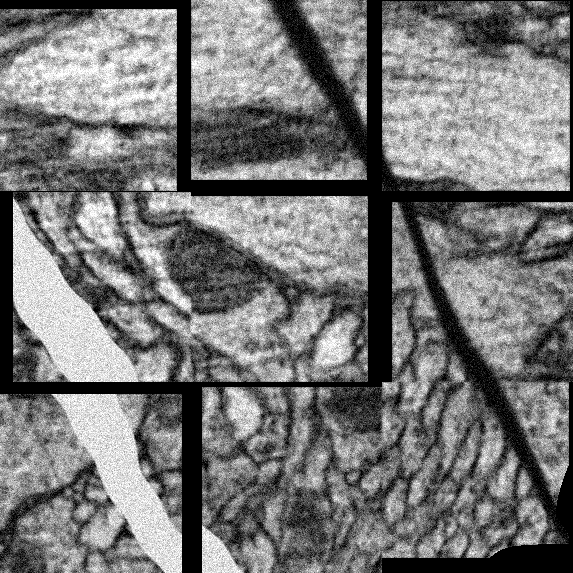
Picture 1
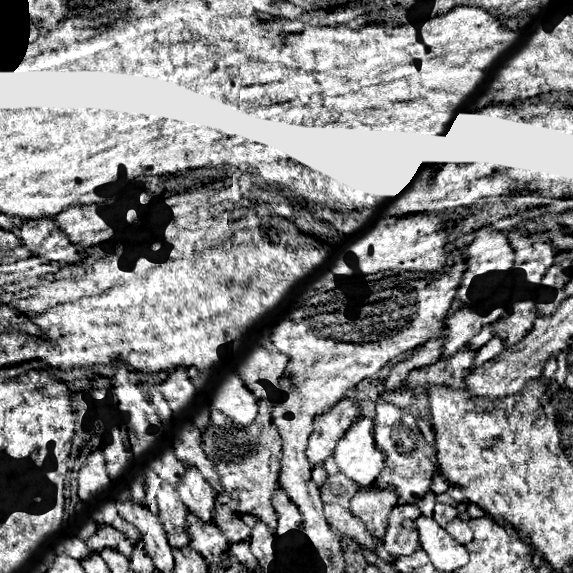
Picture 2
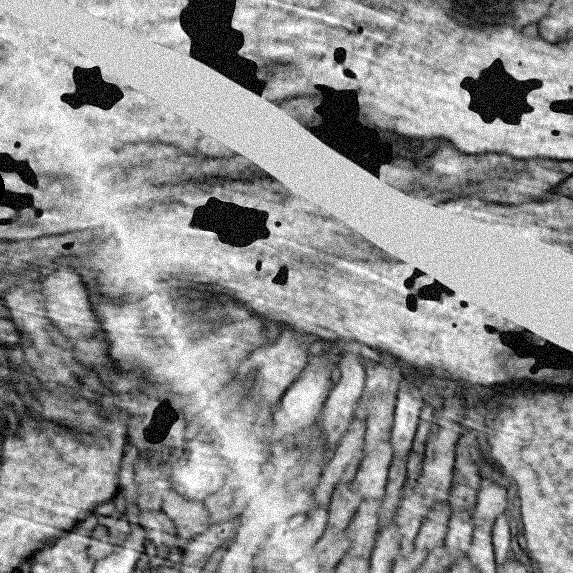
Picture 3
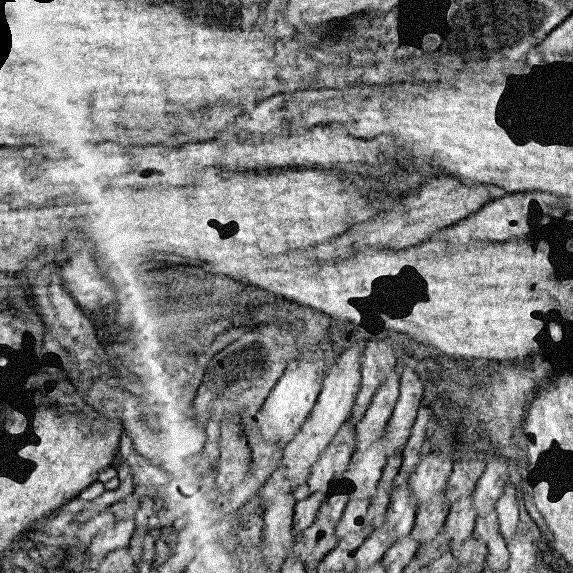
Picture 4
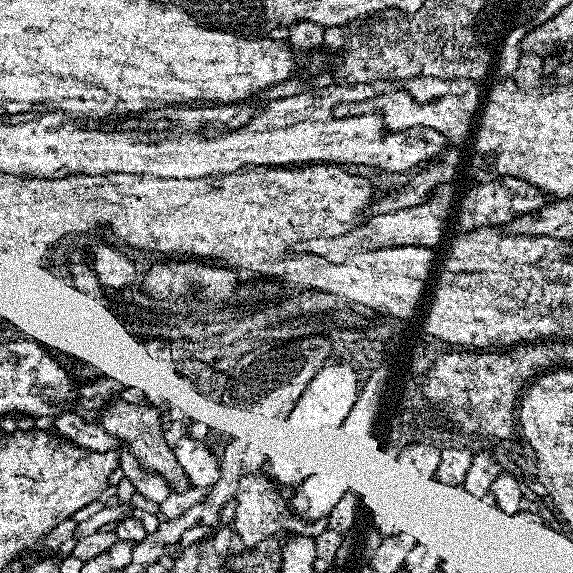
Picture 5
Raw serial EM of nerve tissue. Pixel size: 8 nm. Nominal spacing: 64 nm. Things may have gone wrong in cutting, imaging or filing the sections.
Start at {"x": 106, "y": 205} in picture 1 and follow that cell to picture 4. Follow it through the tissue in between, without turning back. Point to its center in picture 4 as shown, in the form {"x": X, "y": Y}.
{"x": 91, "y": 291}

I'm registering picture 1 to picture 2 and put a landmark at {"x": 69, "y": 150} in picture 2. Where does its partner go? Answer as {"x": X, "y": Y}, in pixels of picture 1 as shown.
{"x": 512, "y": 138}

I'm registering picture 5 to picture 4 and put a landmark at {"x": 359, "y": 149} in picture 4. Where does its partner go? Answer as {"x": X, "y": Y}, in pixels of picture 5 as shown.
{"x": 384, "y": 143}

